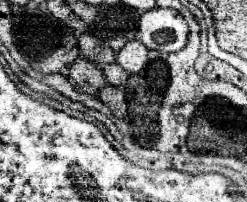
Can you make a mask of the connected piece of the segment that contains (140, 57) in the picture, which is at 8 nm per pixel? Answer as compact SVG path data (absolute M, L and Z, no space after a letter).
M138 40L128 42L116 54L116 64L122 66L128 74L138 74L146 66L146 62L148 62L148 48Z

